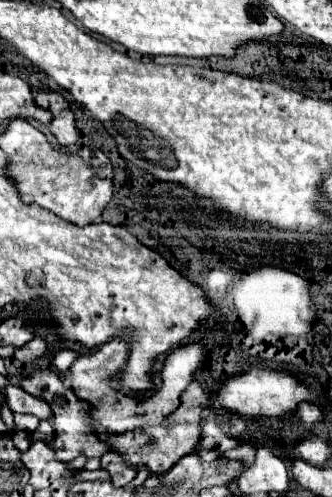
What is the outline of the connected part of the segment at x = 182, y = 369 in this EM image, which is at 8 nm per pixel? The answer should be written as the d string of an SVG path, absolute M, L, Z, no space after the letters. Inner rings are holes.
M113 338L111 342L103 344L97 352L79 356L69 368L71 388L81 400L91 404L91 410L89 410L91 418L99 426L103 426L105 430L115 432L115 434L127 434L137 428L145 430L145 424L149 424L149 428L159 426L161 420L165 420L165 416L169 416L179 406L181 392L185 390L185 386L191 384L195 370L201 366L203 344L199 342L193 346L183 346L183 348L177 348L173 354L169 354L165 368L161 372L161 388L155 390L155 394L151 398L127 398L111 388L111 382L113 382L111 378L115 378L123 370L123 364L127 362L127 358L129 358L127 342L123 338ZM119 396L121 396L121 400L117 400Z

